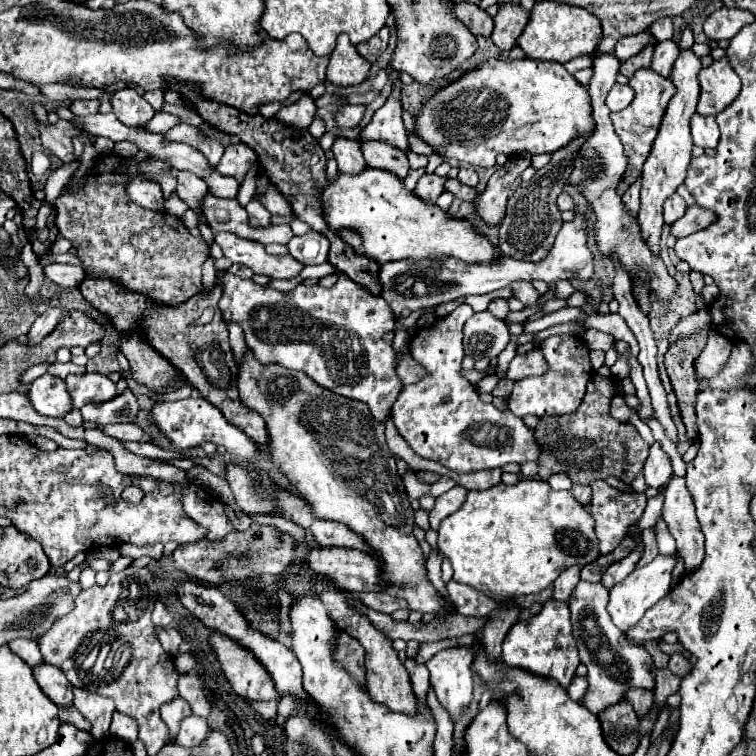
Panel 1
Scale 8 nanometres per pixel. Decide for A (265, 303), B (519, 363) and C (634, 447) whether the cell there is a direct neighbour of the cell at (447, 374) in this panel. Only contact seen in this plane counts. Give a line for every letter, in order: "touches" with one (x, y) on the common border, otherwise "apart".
A: touches (396, 400)
B: apart
C: touches (537, 444)

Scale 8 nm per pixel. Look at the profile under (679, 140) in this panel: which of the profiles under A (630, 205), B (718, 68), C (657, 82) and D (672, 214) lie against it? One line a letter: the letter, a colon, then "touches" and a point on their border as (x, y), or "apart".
A: touches (639, 196)
B: touches (700, 89)
C: touches (660, 125)
D: touches (663, 205)

